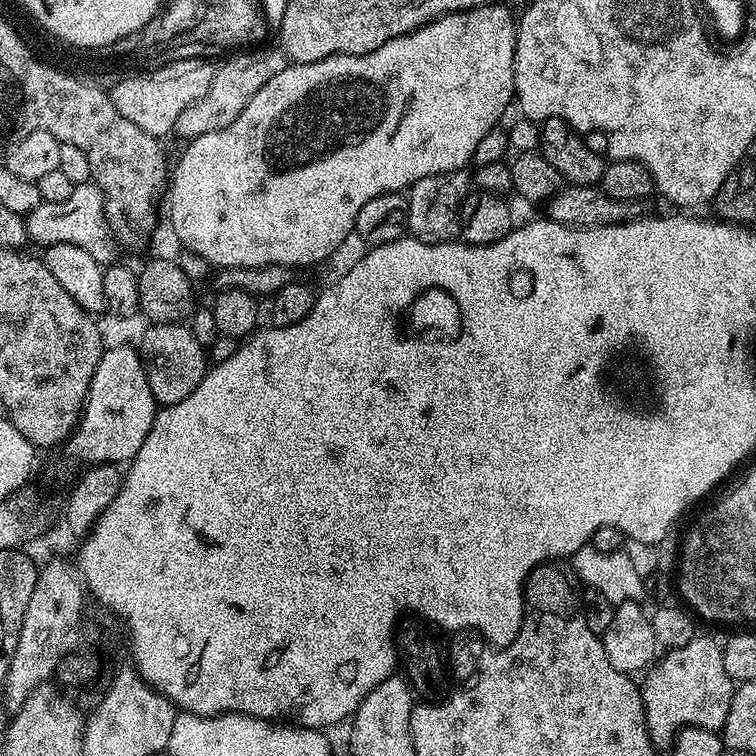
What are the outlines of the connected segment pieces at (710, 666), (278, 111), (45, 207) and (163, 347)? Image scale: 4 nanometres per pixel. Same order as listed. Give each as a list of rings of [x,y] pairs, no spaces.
[[[698,634],[686,646],[669,648],[647,669],[646,677],[642,680],[640,696],[644,699],[644,713],[646,714],[646,726],[652,739],[652,744],[658,750],[668,750],[673,747],[676,733],[682,728],[710,728],[723,729],[726,722],[726,714],[730,710],[730,698],[734,681],[730,674],[726,674],[726,662],[724,650],[719,643],[715,644],[710,637]]]
[[[490,2],[481,8],[471,8],[465,12],[452,12],[449,16],[438,18],[429,24],[423,24],[421,28],[416,28],[412,32],[402,34],[398,38],[394,38],[390,42],[386,42],[386,46],[378,46],[378,50],[370,50],[370,54],[362,54],[361,56],[331,56],[330,58],[322,58],[318,62],[310,62],[309,64],[289,63],[278,74],[274,74],[274,78],[270,78],[270,82],[266,82],[266,86],[262,86],[262,90],[258,90],[258,94],[254,94],[254,98],[250,98],[250,106],[246,106],[246,110],[242,110],[242,114],[238,114],[238,118],[234,118],[234,122],[230,122],[230,126],[226,126],[226,130],[214,130],[214,134],[202,134],[202,138],[194,138],[187,141],[183,145],[184,153],[180,156],[180,161],[175,161],[174,167],[170,172],[170,188],[172,184],[172,197],[168,200],[168,220],[172,223],[172,232],[181,240],[183,247],[194,254],[201,255],[211,266],[217,269],[221,268],[241,268],[242,266],[286,266],[293,270],[299,268],[308,268],[311,264],[320,264],[323,260],[328,260],[340,247],[344,244],[344,239],[349,235],[353,235],[356,227],[356,219],[358,218],[358,210],[362,210],[362,206],[366,206],[366,202],[370,202],[370,198],[378,198],[387,192],[403,193],[412,187],[412,184],[418,182],[419,179],[429,178],[431,175],[442,175],[444,172],[456,172],[460,169],[467,169],[472,164],[472,155],[474,150],[478,150],[478,142],[482,142],[482,138],[486,138],[486,134],[490,134],[490,130],[497,127],[501,123],[500,119],[504,116],[504,111],[508,107],[513,107],[516,87],[514,86],[514,50],[516,49],[516,25],[517,17],[512,16],[512,12],[508,8],[496,2]]]
[[[94,182],[75,185],[70,198],[62,202],[40,203],[34,211],[28,213],[24,226],[29,241],[33,245],[40,244],[41,249],[58,246],[58,242],[70,242],[70,246],[82,246],[82,250],[87,250],[99,264],[107,266],[117,263],[118,240],[108,226],[108,219],[104,217],[104,193]]]
[[[149,323],[144,337],[138,343],[140,359],[144,361],[146,378],[150,382],[150,390],[154,394],[157,405],[163,406],[182,402],[202,382],[202,378],[208,373],[210,356],[205,345],[194,338],[191,327],[183,324],[154,324]]]

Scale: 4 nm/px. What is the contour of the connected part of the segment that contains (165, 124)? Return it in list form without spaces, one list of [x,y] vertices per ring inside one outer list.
[[[198,57],[186,58],[185,60],[168,60],[164,65],[153,66],[150,75],[141,80],[132,80],[120,85],[118,89],[118,103],[121,106],[120,114],[124,118],[130,118],[130,122],[134,122],[134,126],[138,126],[138,130],[146,130],[146,134],[157,138],[164,138],[164,135],[175,133],[176,123],[182,114],[182,110],[186,110],[186,106],[190,106],[190,102],[198,102],[198,98],[202,98],[202,94],[206,94],[206,90],[210,90],[210,82],[214,82],[214,74],[217,65],[211,59],[200,59]]]

